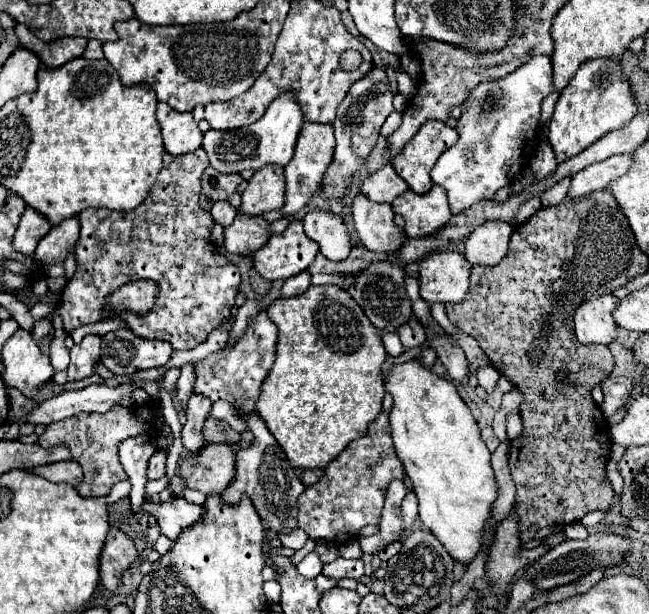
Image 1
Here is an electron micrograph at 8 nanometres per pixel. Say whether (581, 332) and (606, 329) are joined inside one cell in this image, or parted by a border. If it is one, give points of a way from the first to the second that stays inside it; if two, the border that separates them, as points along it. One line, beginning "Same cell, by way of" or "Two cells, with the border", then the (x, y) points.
Same cell, by way of (584, 328)

